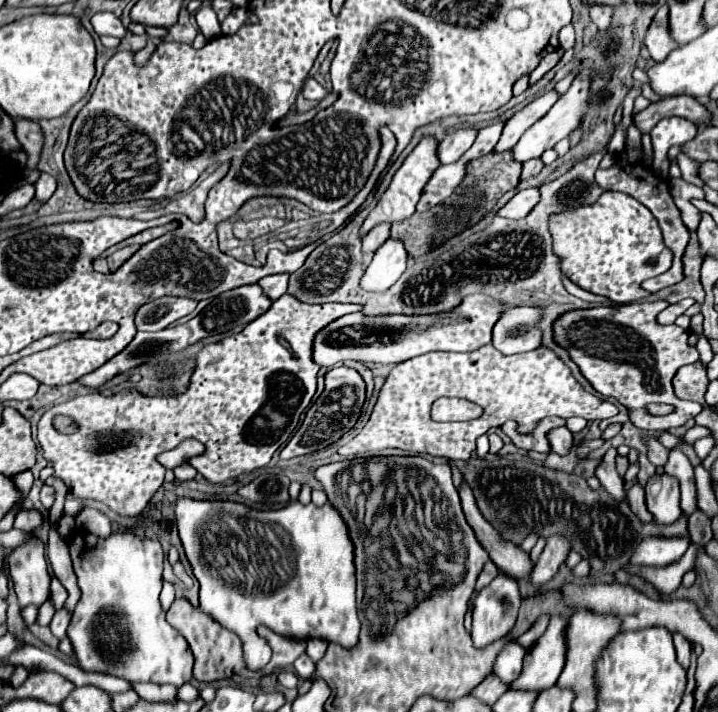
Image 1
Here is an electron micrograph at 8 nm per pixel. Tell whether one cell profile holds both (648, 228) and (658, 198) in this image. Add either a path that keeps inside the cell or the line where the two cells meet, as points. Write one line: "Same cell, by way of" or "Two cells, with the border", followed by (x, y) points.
Two cells, with the border (619, 192), (631, 195), (634, 199), (637, 199), (658, 220), (659, 227), (662, 230), (663, 241), (666, 247), (672, 251), (673, 260)

